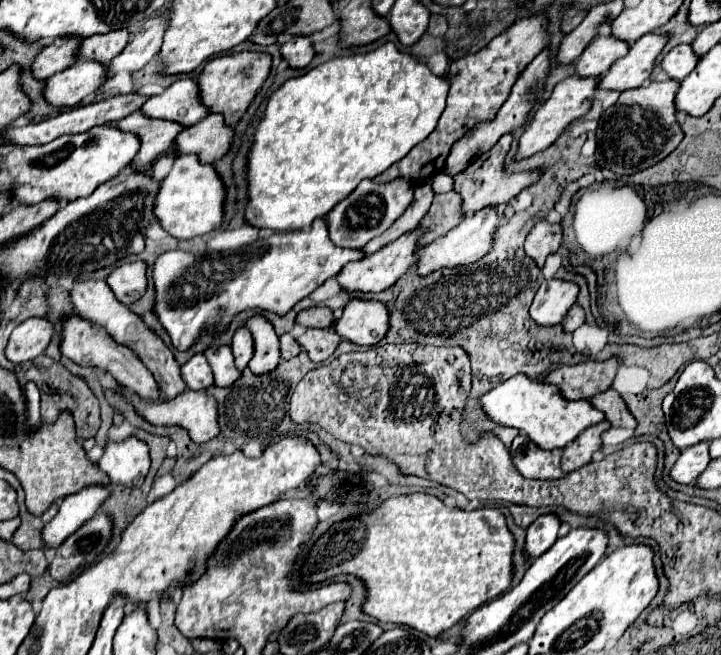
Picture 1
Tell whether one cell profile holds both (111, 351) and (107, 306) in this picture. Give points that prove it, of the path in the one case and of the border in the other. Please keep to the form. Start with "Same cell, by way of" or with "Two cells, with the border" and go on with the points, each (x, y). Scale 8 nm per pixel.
Two cells, with the border (75, 314), (83, 316), (91, 324), (105, 329), (116, 343), (131, 349), (136, 354), (136, 357), (139, 357), (140, 361), (144, 362), (147, 368)

